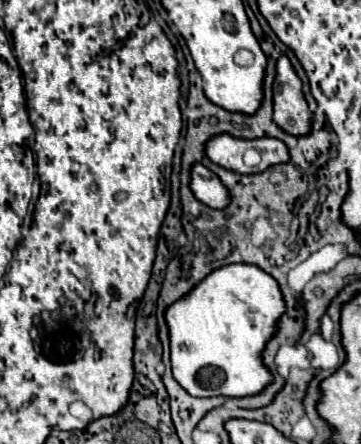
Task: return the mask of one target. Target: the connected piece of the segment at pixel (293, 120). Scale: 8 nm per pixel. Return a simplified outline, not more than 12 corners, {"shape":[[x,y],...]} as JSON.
{"shape":[[286,55],[276,63],[274,121],[306,135],[302,81]]}

